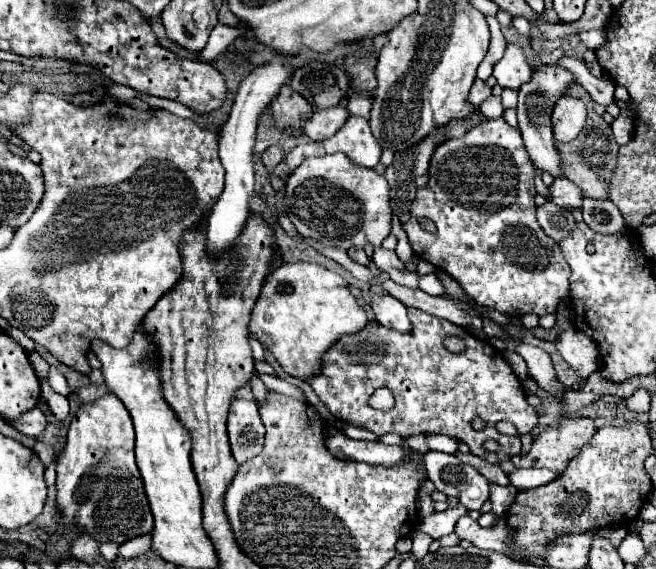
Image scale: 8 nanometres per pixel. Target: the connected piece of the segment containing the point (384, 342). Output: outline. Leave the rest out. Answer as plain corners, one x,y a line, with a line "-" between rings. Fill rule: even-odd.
413,307
407,311
413,319
413,329
409,333
399,333
379,323
365,325
365,353
377,353
377,365
349,365
349,353
361,353
361,331
341,335
341,339
325,353
325,359
321,359
321,371
313,379
307,379
319,399
337,419
365,427
375,435
395,433
403,439
411,435
449,435
467,443
473,455
489,463
501,463
519,455
521,437
531,433
539,413
527,403
525,389
507,365
503,351
497,347
491,349
489,341
477,339
467,329
445,319
437,319
-
449,335
461,337
467,349
459,355
449,353
443,347
443,339
-
379,387
391,389
395,397
395,407
391,411
377,411
367,405
369,397
-
475,417
485,423
483,429
473,427
-
499,421
511,421
517,435
499,433
495,427
-
487,439
501,443
501,451
487,453
483,449
483,441

